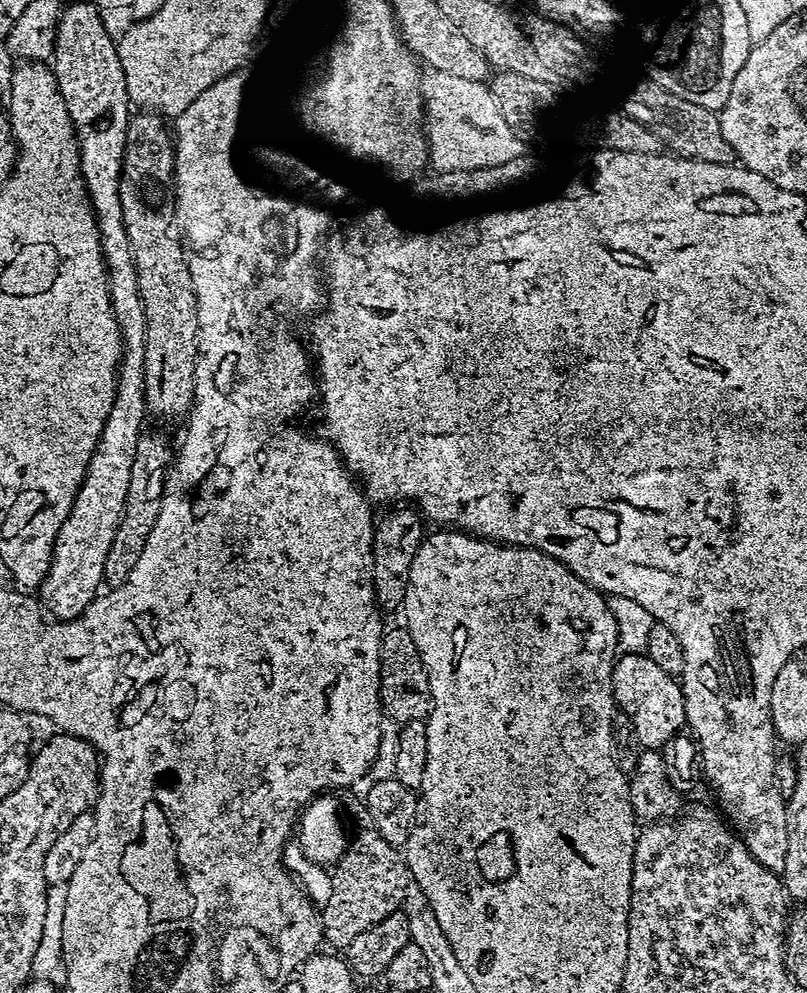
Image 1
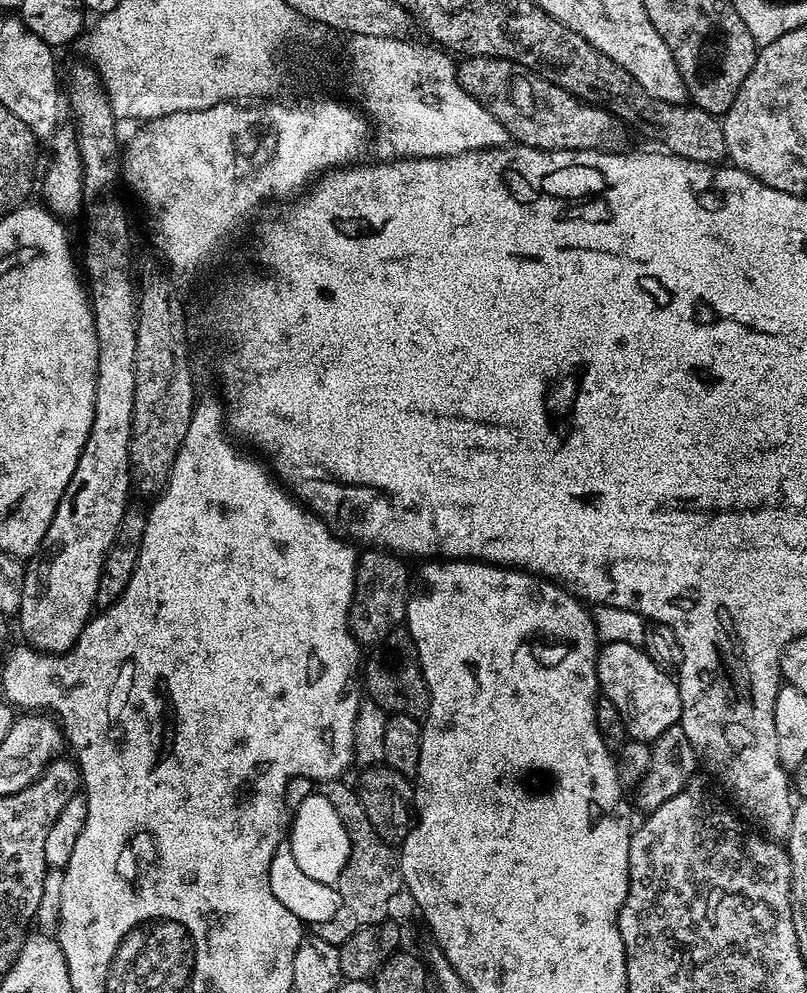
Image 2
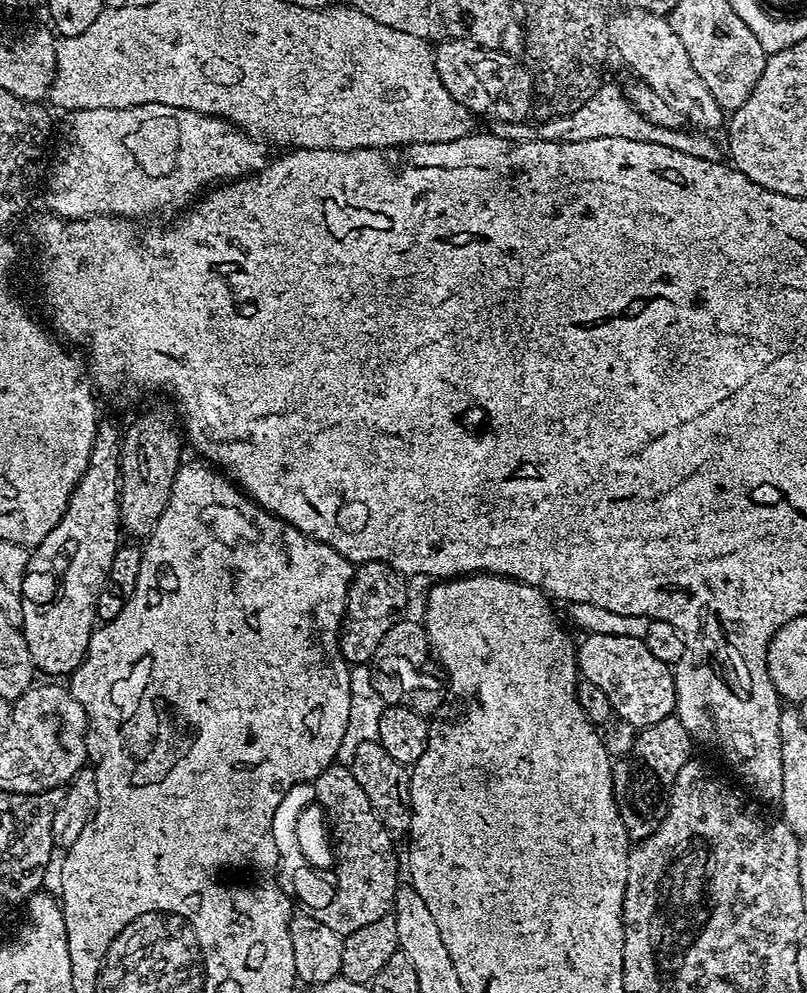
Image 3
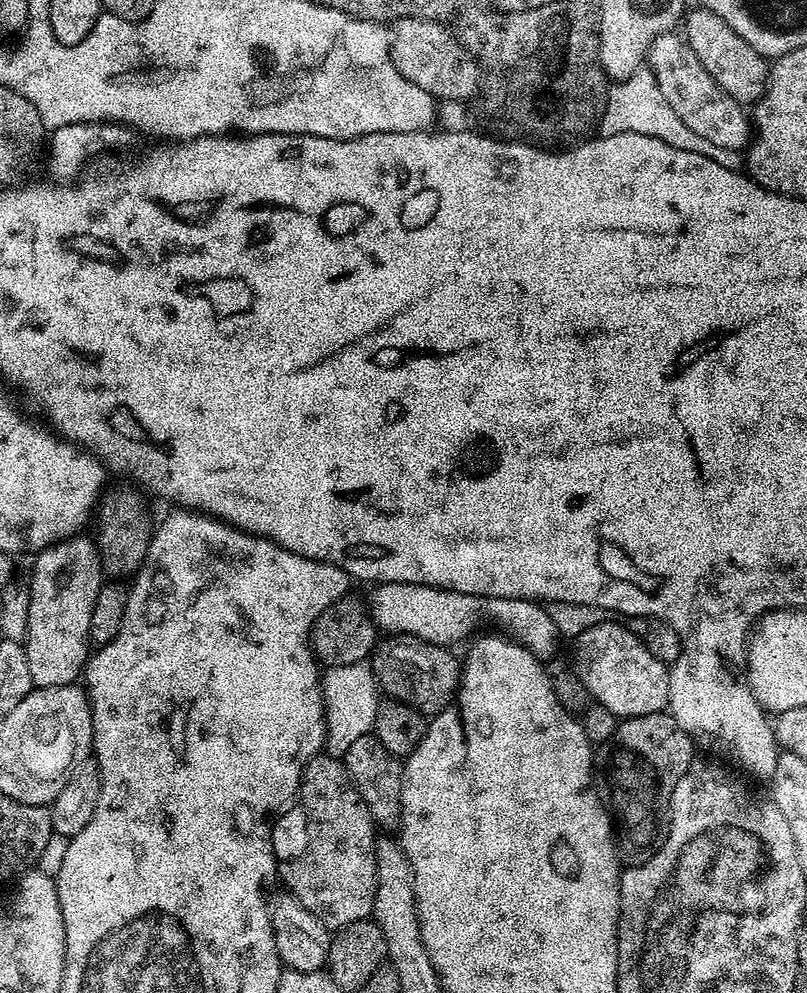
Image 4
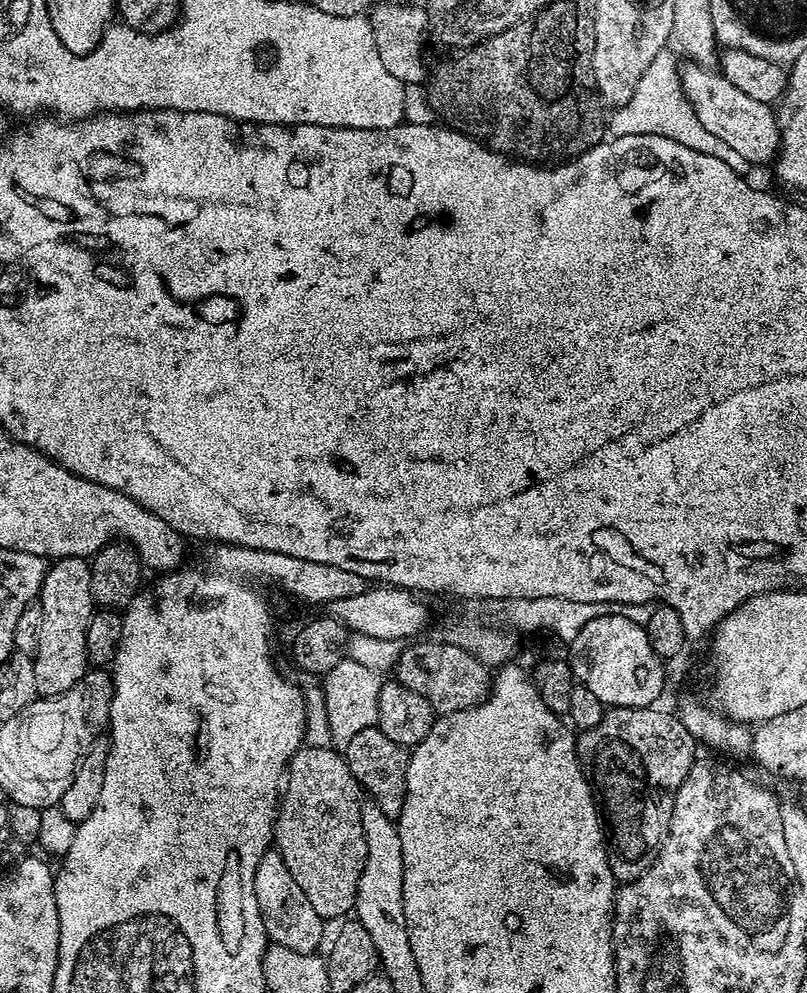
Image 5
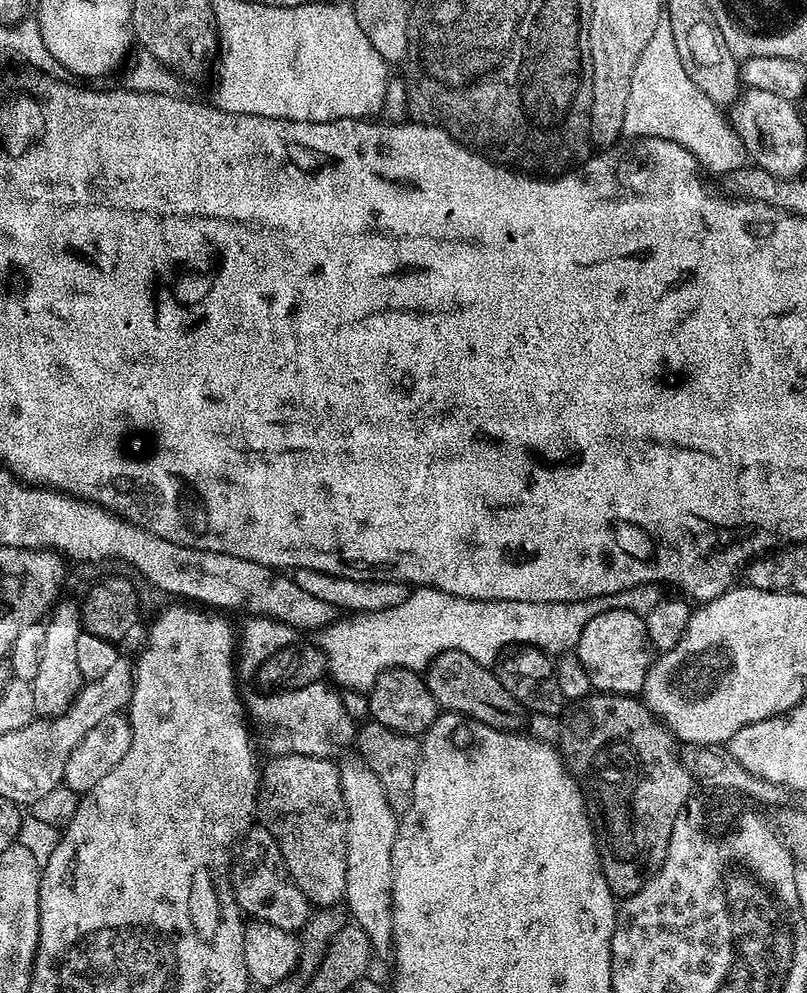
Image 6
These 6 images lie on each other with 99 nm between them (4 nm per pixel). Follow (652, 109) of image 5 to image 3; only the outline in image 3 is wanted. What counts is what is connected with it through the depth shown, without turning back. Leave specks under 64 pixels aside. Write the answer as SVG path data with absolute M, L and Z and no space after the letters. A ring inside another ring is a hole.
M601 83L596 93L586 102L575 105L564 116L556 116L541 126L539 139L555 140L557 142L582 142L590 138L630 138L634 142L654 142L658 146L670 146L670 150L682 150L682 154L690 154L703 160L720 160L722 152L716 149L713 137L708 134L697 134L683 127L667 128L650 122L636 111L627 95L616 84ZM569 115L569 116L568 116ZM696 135L696 136L695 136Z

